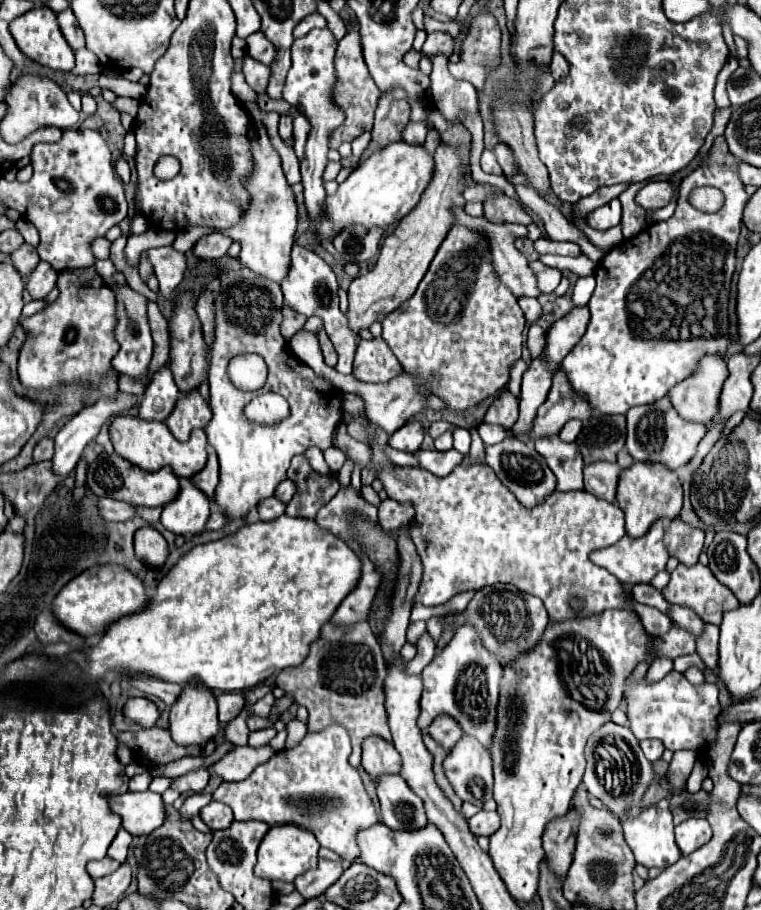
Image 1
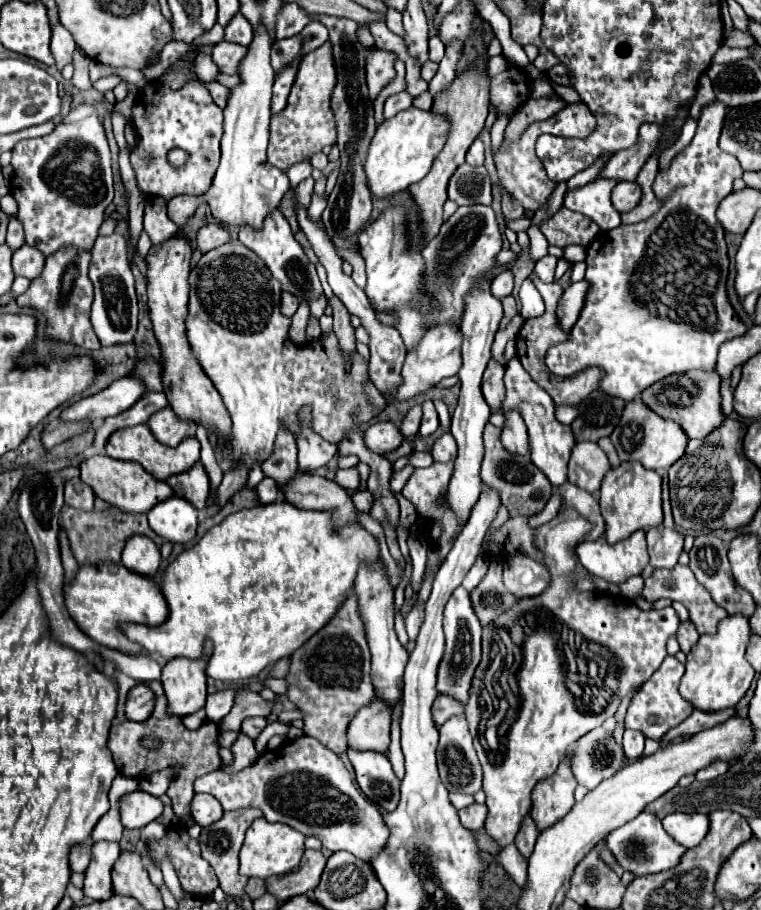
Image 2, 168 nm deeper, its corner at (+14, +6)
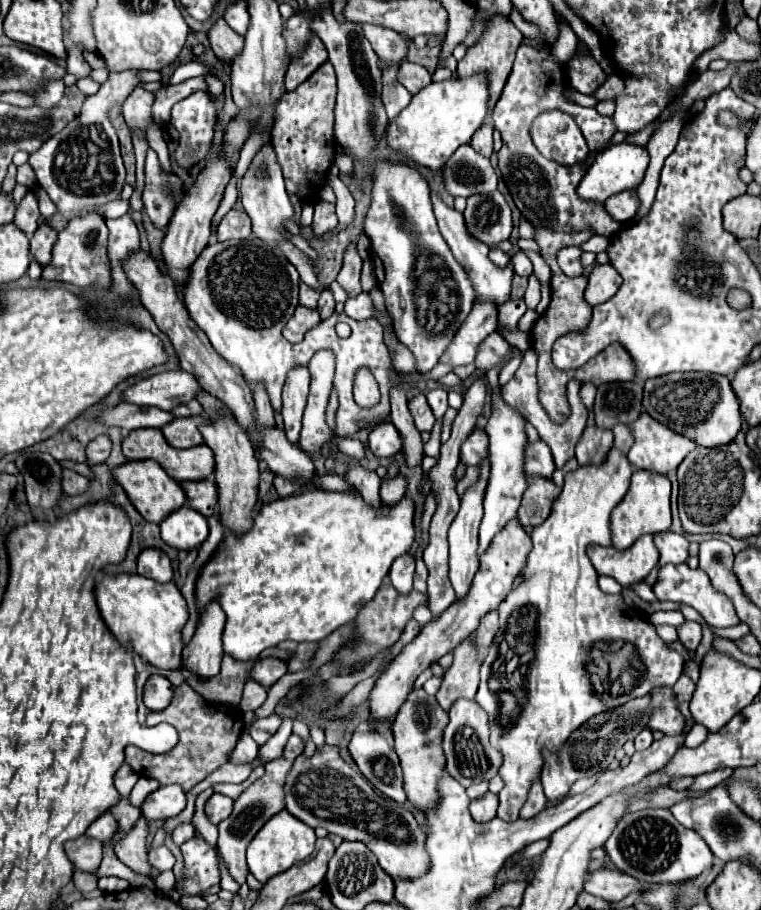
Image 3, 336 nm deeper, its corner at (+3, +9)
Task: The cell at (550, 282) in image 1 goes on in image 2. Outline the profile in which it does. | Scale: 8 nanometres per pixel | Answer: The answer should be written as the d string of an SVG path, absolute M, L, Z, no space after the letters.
M546 255L546 257L542 257L542 259L538 259L538 261L536 261L534 271L538 273L538 277L540 277L544 283L552 283L552 281L554 281L556 263L558 263L558 259L556 259L556 257Z

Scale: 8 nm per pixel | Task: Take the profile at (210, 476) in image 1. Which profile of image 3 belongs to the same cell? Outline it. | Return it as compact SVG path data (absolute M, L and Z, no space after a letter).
M213 476L205 480L187 480L181 482L181 488L187 494L187 504L201 512L203 516L211 516L217 510L217 484Z

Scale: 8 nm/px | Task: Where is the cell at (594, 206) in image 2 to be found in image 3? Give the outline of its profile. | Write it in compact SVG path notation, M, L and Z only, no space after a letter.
M615 144L607 150L603 150L593 166L587 170L587 174L583 176L579 188L577 188L577 194L581 200L585 202L597 202L597 204L605 204L607 198L611 198L613 194L617 192L623 192L623 190L633 190L641 184L643 176L645 176L645 170L647 170L647 164L649 164L649 154L645 148L641 146L633 146L633 144Z

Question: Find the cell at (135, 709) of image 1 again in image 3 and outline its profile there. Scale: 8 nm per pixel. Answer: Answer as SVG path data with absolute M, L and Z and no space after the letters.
M151 676L143 688L143 702L149 710L163 710L173 698L173 686L165 676Z

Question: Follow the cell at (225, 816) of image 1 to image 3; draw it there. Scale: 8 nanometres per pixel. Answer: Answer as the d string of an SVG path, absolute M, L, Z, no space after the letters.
M213 794L205 804L205 814L213 824L225 820L231 814L231 810L233 810L233 800L223 794Z

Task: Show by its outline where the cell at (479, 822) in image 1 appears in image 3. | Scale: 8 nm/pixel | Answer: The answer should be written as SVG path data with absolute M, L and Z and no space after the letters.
M487 792L485 796L473 800L471 806L469 806L469 810L471 810L473 820L477 820L477 822L493 820L495 814L497 814L497 796L491 794L491 792Z

